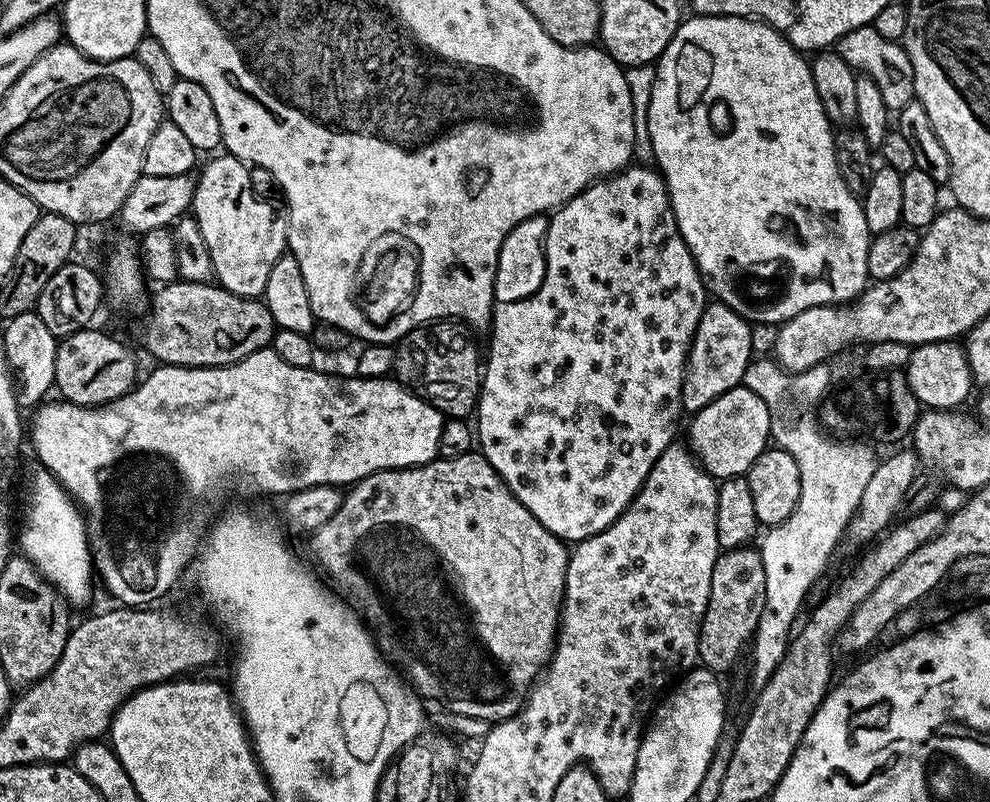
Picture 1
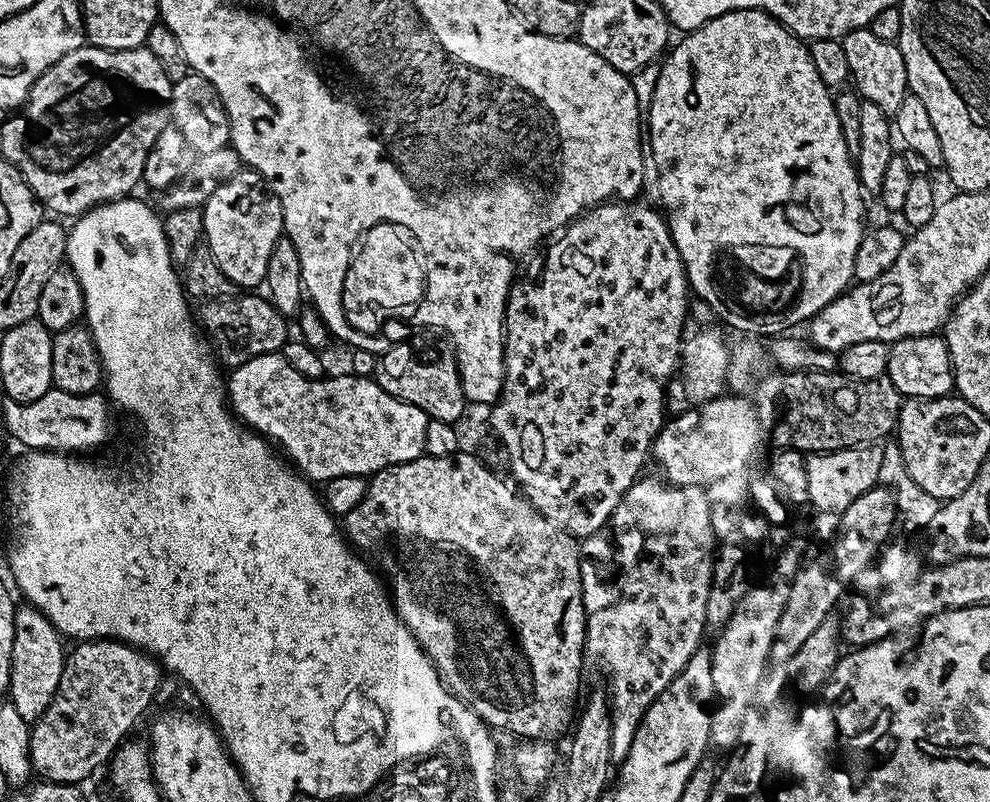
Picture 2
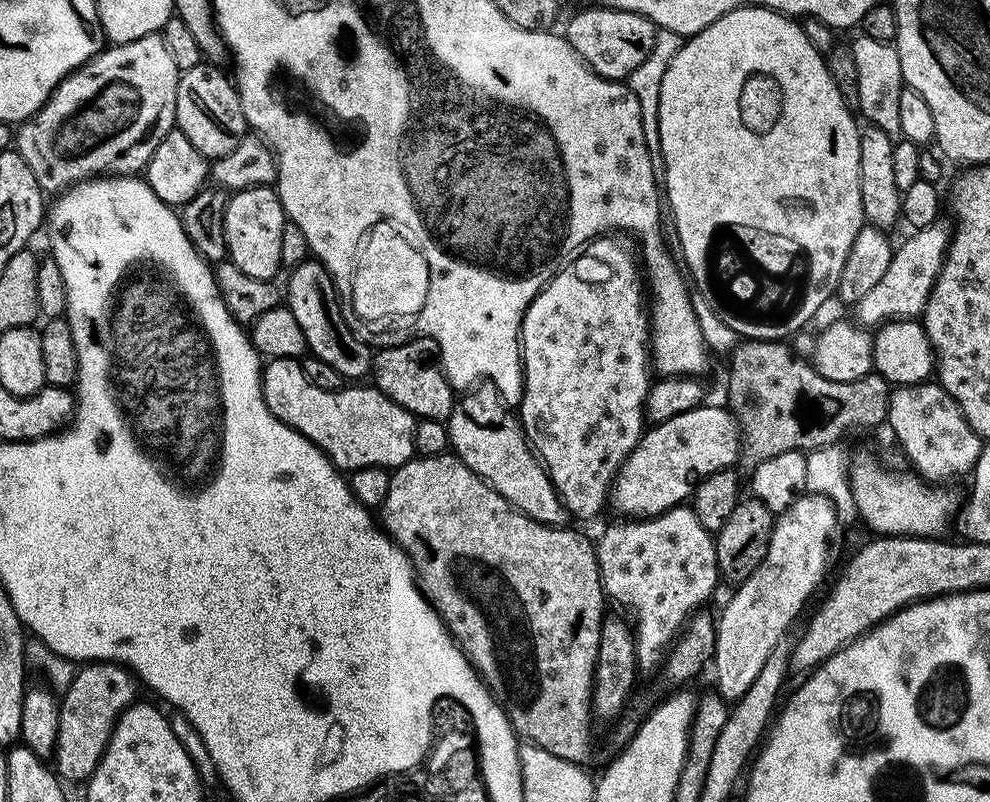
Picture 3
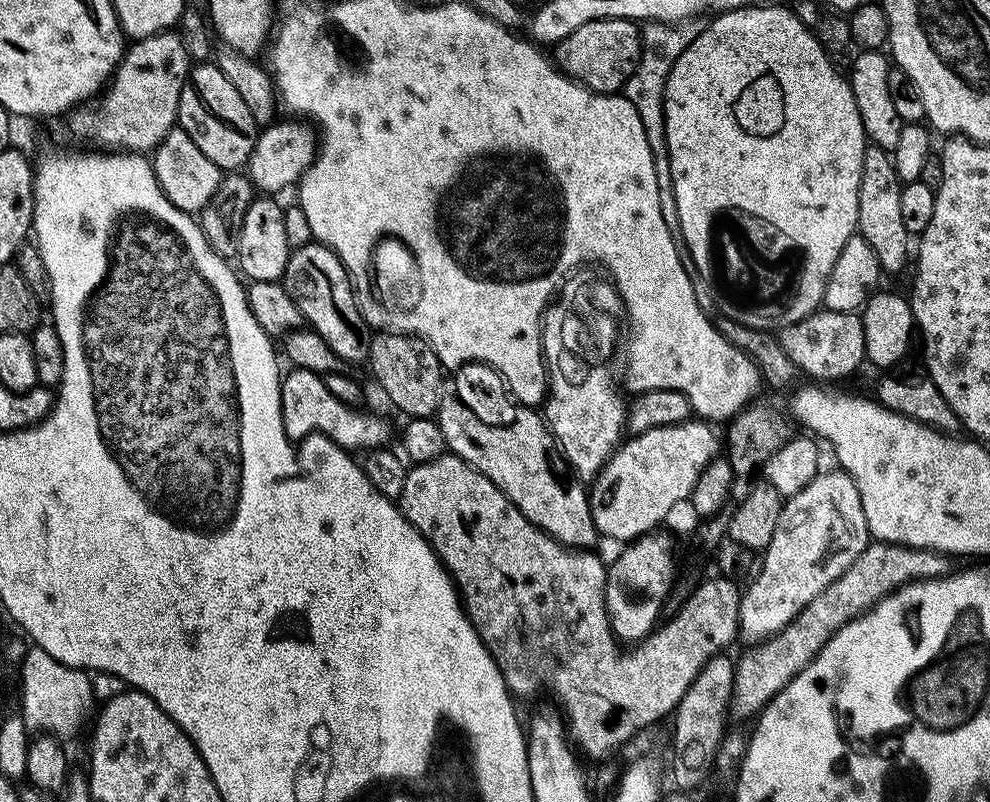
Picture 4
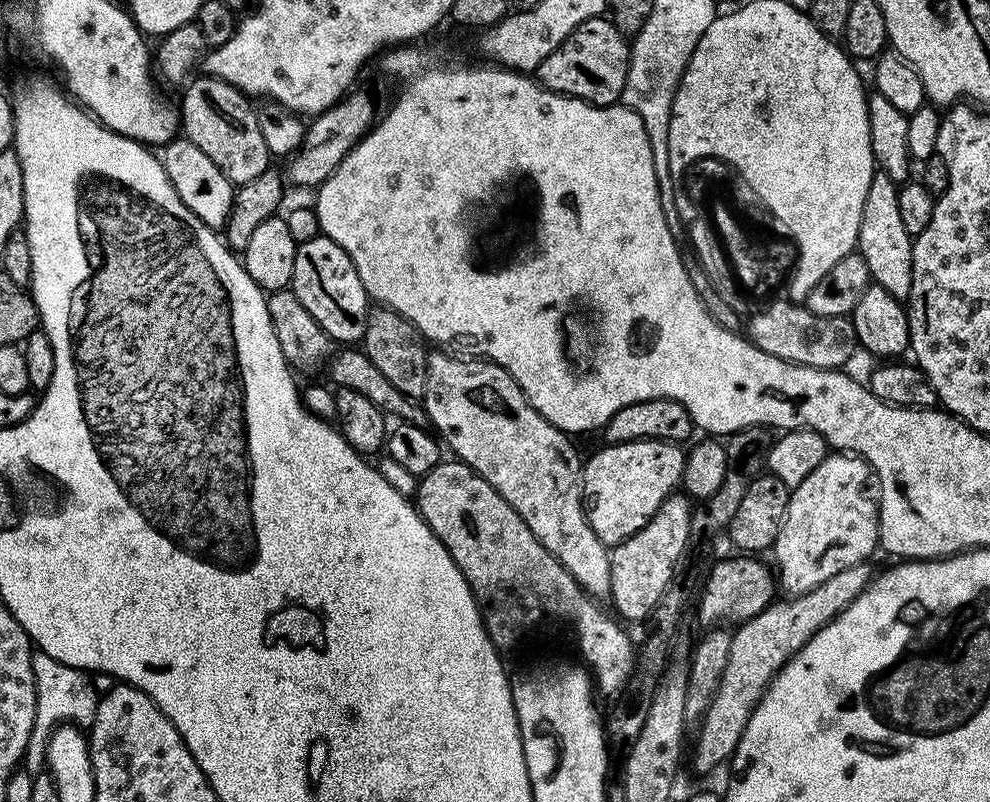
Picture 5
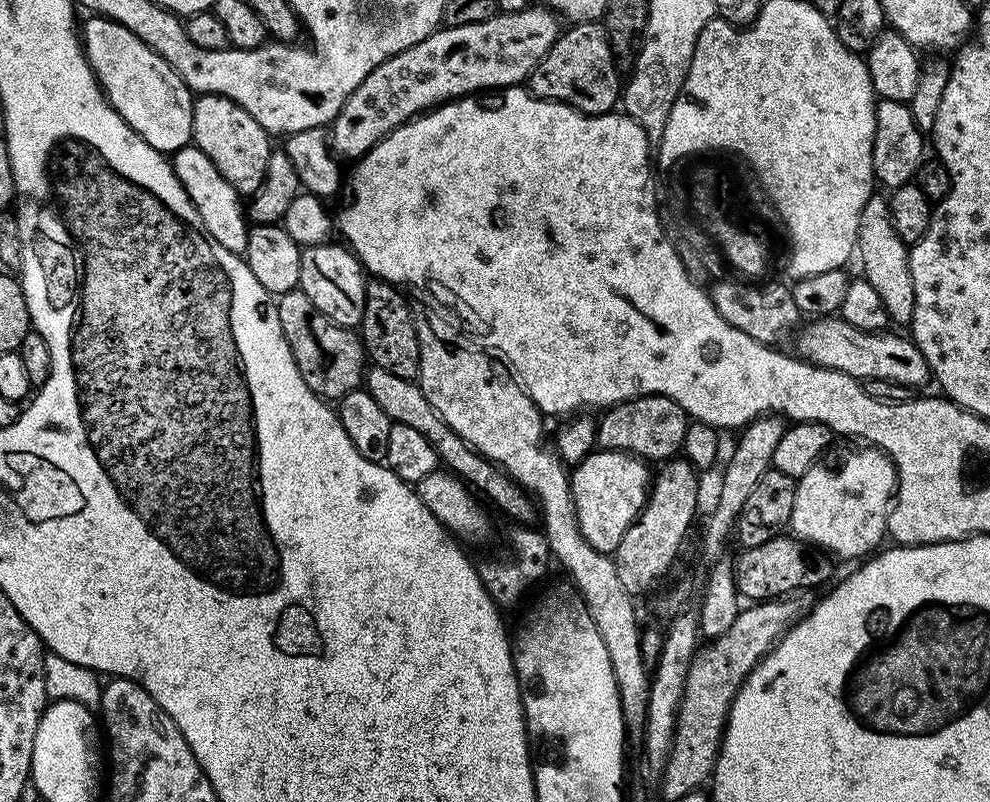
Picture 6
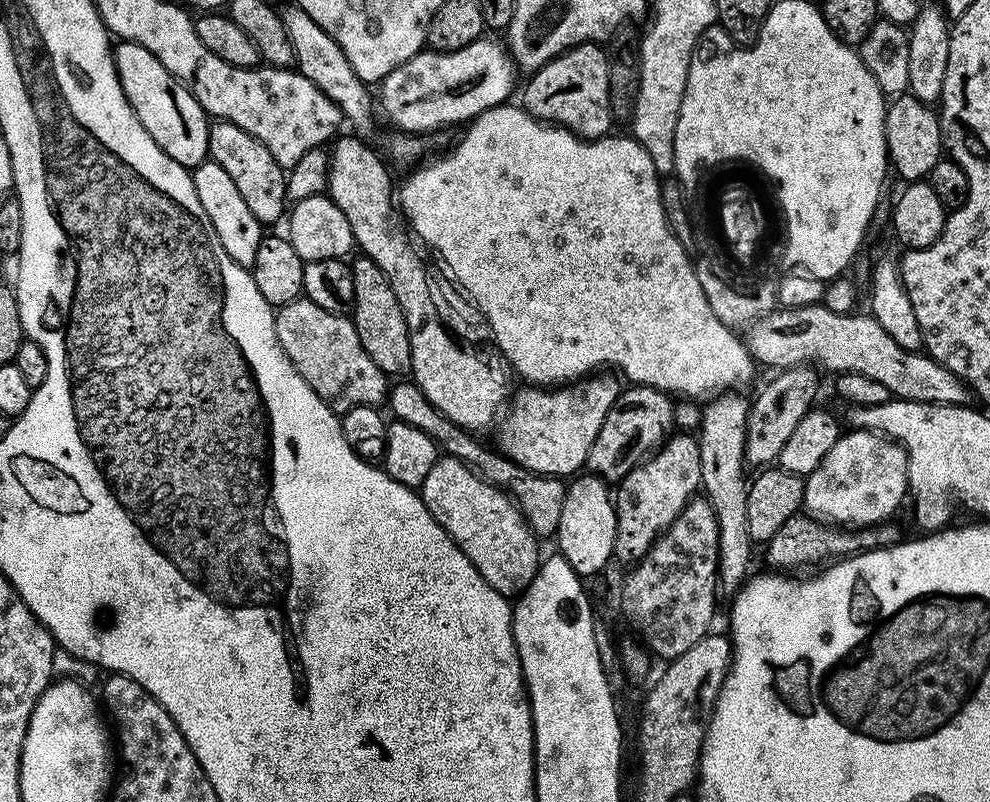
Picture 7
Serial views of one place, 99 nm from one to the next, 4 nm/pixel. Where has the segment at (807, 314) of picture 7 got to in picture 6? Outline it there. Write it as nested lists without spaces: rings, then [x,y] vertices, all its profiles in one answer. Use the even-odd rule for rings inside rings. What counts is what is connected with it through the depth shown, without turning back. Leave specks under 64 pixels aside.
[[[826,316],[809,319],[796,334],[794,352],[799,359],[807,360],[808,363],[816,364],[820,368],[850,374],[855,380],[861,382],[885,380],[894,382],[903,388],[915,390],[915,388],[922,387],[931,377],[926,358],[922,358],[914,341],[907,335],[895,336],[892,330],[867,332],[858,330],[858,326],[850,326],[850,322],[836,316]]]

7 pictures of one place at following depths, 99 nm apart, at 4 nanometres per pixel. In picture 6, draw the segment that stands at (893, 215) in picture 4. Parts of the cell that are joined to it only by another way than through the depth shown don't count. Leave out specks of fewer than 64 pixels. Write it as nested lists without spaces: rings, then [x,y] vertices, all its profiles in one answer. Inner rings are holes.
[[[873,194],[863,210],[863,220],[856,235],[856,252],[860,256],[860,268],[863,279],[874,286],[874,291],[882,298],[882,306],[886,306],[886,314],[893,325],[911,325],[914,318],[914,278],[910,278],[910,262],[908,261],[909,245],[898,238],[898,230],[894,230],[891,203],[880,194]]]

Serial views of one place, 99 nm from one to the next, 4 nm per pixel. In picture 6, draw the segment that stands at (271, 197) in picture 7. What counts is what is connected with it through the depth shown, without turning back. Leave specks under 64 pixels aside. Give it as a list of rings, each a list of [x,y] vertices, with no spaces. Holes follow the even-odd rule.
[[[216,94],[197,95],[192,101],[194,114],[194,130],[192,144],[218,166],[222,178],[234,186],[241,197],[248,198],[263,187],[268,177],[268,167],[274,151],[273,141],[238,102],[230,102],[230,98],[222,98]]]

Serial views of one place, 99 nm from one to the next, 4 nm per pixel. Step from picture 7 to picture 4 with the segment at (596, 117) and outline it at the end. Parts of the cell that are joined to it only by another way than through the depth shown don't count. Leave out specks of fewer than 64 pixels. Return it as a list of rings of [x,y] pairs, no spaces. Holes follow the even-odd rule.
[[[631,20],[586,22],[586,26],[578,26],[574,34],[555,45],[554,63],[565,76],[585,84],[591,92],[619,93],[640,61],[640,34],[641,29]]]

